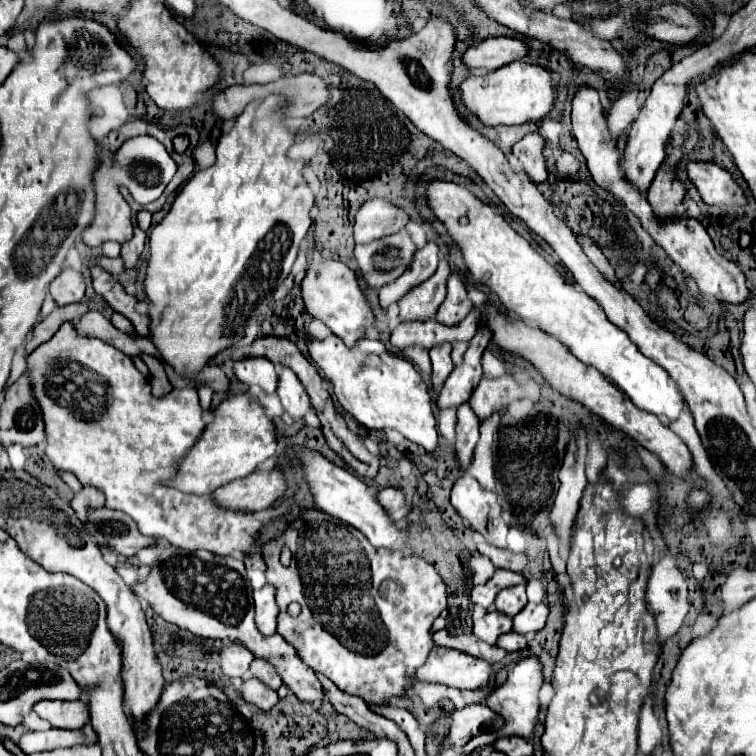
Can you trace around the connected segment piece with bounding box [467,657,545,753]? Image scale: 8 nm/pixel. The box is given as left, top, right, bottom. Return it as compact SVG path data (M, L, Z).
M525 657L521 659L509 673L507 681L495 689L489 697L487 697L487 707L493 707L493 711L497 715L503 715L507 719L507 723L503 725L503 731L497 731L497 733L487 733L487 735L479 735L471 741L471 749L467 749L467 753L471 753L473 749L477 747L483 747L483 745L489 745L493 743L497 737L503 737L503 735L519 735L523 739L531 739L533 735L533 729L535 729L535 723L537 723L537 715L539 715L539 691L541 687L545 685L545 679L543 679L543 663L539 661L539 657Z

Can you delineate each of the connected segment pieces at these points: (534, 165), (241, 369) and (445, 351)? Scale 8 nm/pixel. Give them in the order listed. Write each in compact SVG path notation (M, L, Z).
M539 133L525 135L519 143L513 145L513 155L525 165L527 175L535 183L547 181L547 165L543 157L543 147L545 147L545 141Z
M245 359L235 363L235 375L239 381L243 381L249 387L259 387L263 393L271 395L277 389L277 371L275 365L269 363L269 359Z
M445 343L441 347L433 347L429 351L431 361L433 361L433 391L439 393L445 379L449 377L449 373L453 371L453 361L451 361L451 343Z

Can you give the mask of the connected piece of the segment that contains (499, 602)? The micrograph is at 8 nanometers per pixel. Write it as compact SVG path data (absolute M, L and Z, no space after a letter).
M523 583L499 591L499 595L495 599L497 611L501 611L509 617L515 617L525 607L525 603L527 603L527 597L525 597L525 585Z

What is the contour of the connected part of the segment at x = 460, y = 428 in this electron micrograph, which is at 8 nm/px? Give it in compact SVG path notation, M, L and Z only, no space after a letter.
M463 403L457 409L457 441L455 441L455 457L459 471L465 471L469 467L477 439L479 439L479 419L473 415L469 403Z

